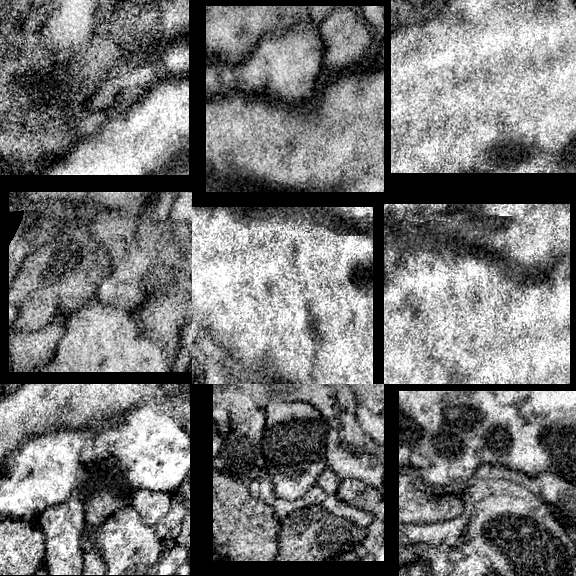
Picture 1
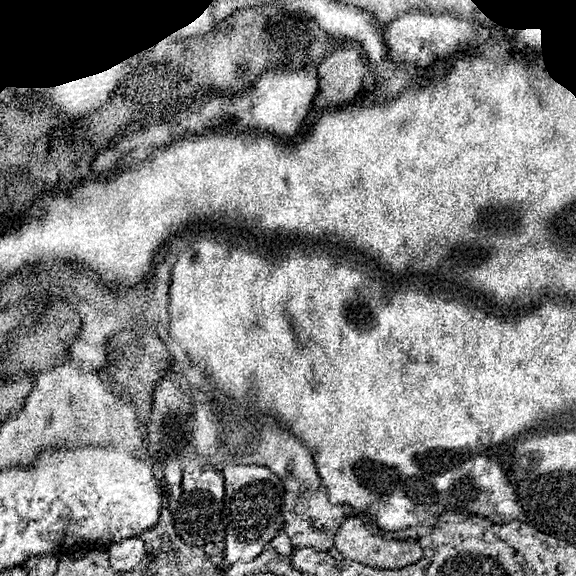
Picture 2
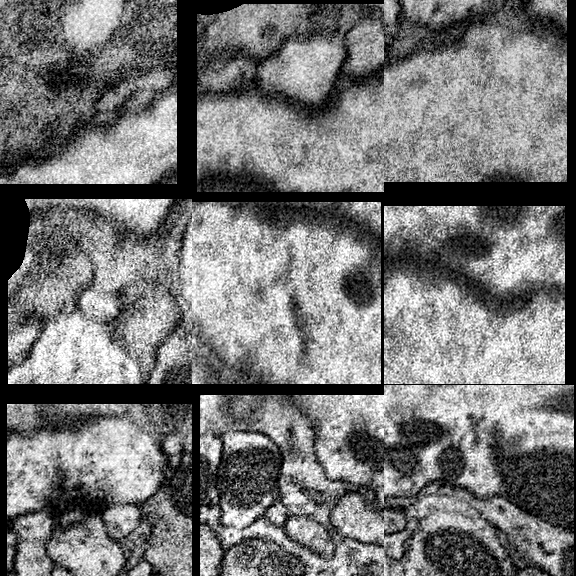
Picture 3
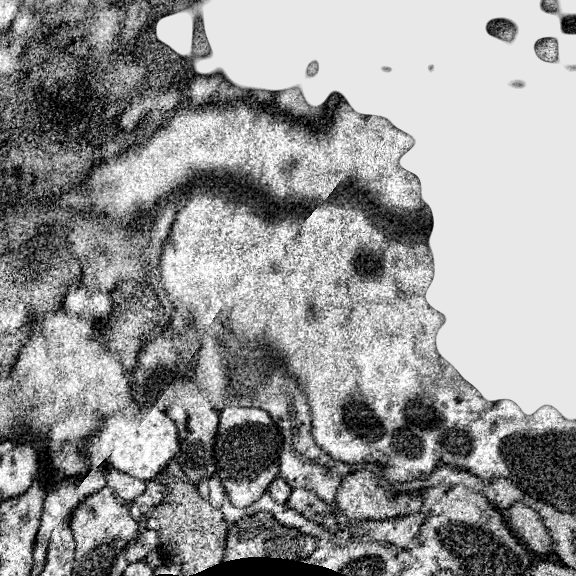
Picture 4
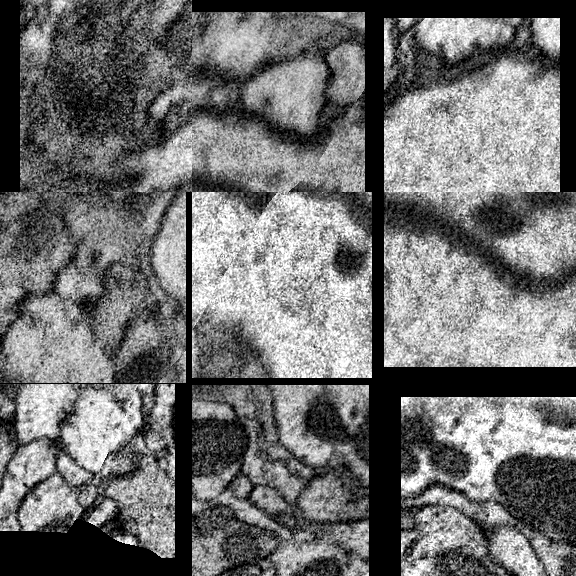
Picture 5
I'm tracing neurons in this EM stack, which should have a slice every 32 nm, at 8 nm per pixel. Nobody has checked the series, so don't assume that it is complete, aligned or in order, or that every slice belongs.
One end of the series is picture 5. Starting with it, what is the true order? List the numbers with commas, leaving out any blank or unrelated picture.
5, 4, 1, 3, 2

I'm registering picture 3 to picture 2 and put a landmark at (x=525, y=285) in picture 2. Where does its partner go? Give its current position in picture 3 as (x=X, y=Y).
(x=518, y=277)

